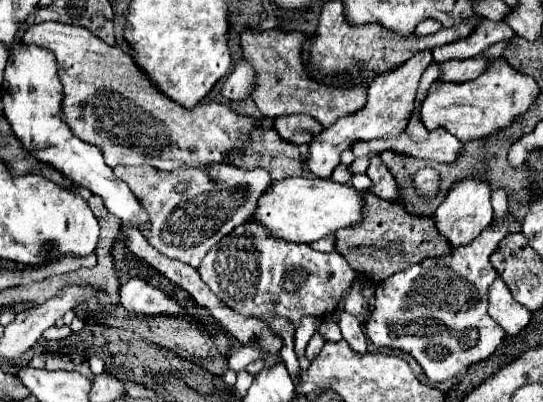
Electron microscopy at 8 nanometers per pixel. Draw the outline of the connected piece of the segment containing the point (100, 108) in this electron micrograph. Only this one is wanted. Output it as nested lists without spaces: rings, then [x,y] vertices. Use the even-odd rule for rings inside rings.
[[[52,21],[29,24],[21,36],[21,42],[43,46],[55,54],[57,74],[63,84],[61,116],[65,118],[75,136],[101,148],[105,162],[111,168],[119,164],[133,164],[133,166],[149,164],[159,170],[173,170],[177,162],[185,162],[191,166],[223,162],[227,152],[241,148],[245,144],[247,140],[245,132],[257,126],[257,120],[253,116],[241,116],[229,110],[225,104],[217,102],[199,102],[195,108],[183,108],[181,104],[159,92],[159,88],[145,76],[145,72],[137,68],[133,56],[125,54],[117,46],[105,44],[101,38],[93,36],[87,28]]]

